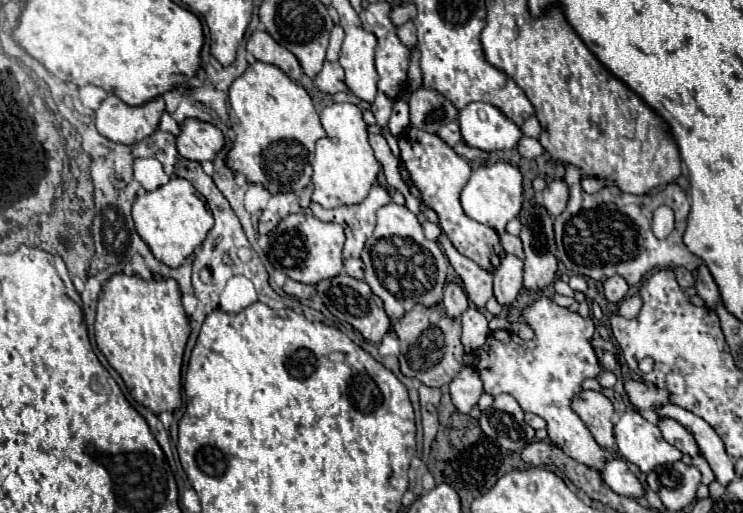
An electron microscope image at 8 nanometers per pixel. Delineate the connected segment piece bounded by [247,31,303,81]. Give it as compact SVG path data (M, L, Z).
M255 31L249 39L247 39L247 51L263 63L271 63L277 65L281 71L285 71L285 75L289 75L293 81L299 81L303 75L303 69L297 61L297 57L287 51L285 47L281 47L277 41L273 41L273 37L267 31Z

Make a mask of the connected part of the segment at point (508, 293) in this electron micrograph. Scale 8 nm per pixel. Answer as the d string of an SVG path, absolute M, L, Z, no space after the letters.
M505 255L501 259L501 267L493 273L493 293L501 307L511 307L519 293L523 281L523 263L515 255Z

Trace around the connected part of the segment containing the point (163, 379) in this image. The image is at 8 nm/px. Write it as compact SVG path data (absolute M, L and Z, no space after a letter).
M117 273L107 281L103 289L103 297L97 303L97 319L95 319L97 349L105 355L109 365L121 375L127 389L131 391L131 397L139 405L153 411L155 415L161 415L163 411L173 413L183 403L181 401L181 363L183 363L183 351L185 351L189 333L191 333L191 327L181 305L179 285L173 279L143 281L141 277Z

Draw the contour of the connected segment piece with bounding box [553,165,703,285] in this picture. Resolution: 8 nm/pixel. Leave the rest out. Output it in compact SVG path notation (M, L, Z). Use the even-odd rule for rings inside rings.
M565 167L565 183L569 187L569 203L565 211L555 217L555 243L557 243L557 259L575 275L583 275L595 281L605 281L613 275L621 275L629 285L635 285L643 279L643 275L655 267L685 267L695 271L703 261L689 253L683 243L683 231L687 227L689 215L689 199L679 185L667 185L657 195L627 195L617 187L603 187L599 193L587 195L579 181L581 171L577 167ZM659 205L667 205L675 211L675 229L669 237L657 239L651 231L653 211ZM647 231L649 231L649 247L647 247Z

